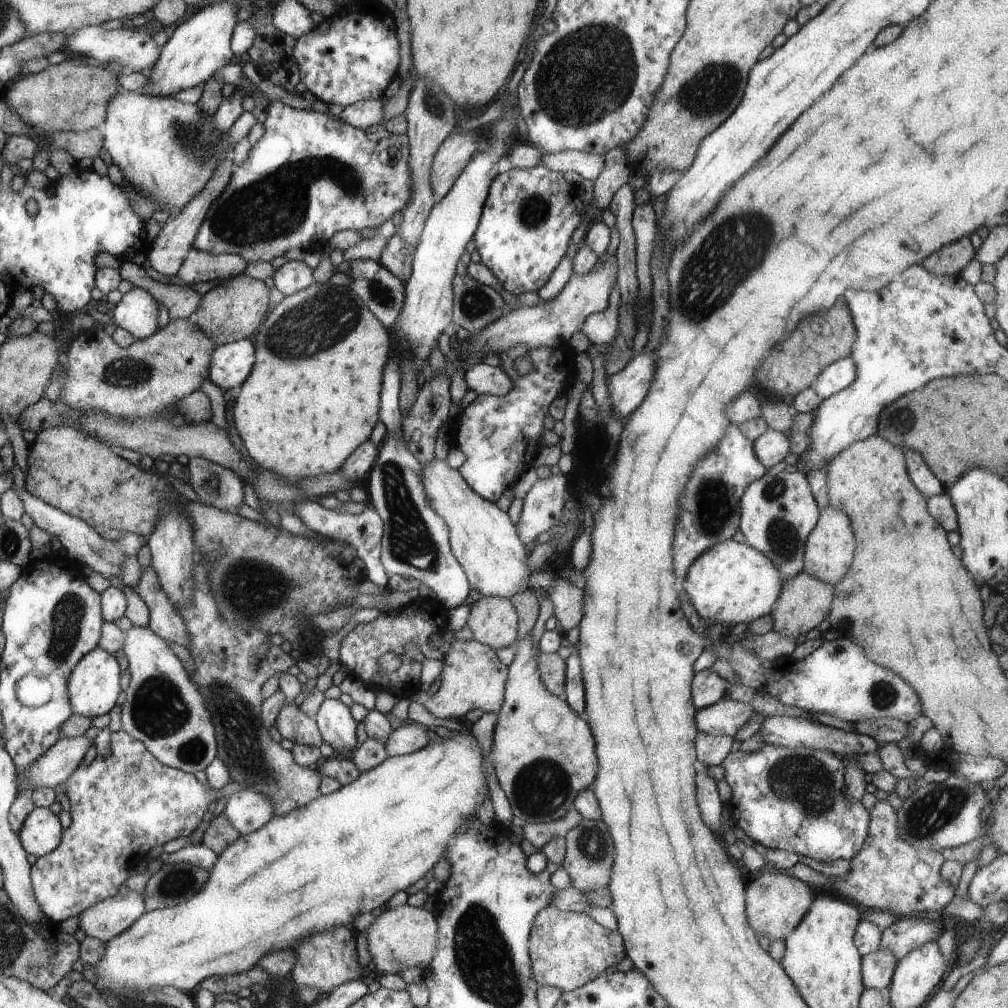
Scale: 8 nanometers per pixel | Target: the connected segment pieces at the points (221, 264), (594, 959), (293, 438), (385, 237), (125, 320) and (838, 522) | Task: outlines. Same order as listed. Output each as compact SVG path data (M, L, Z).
M192 248L176 276L186 285L191 286L202 282L212 282L212 280L228 281L232 279L232 276L242 275L246 267L246 260L240 256L212 256Z
M549 905L542 908L534 918L529 935L529 958L532 977L539 986L552 986L560 988L563 992L575 990L601 976L610 966L616 967L625 957L626 950L620 934L604 928L584 913L562 911Z
M313 283L306 289L286 296L280 304L272 308L270 315L266 316L262 324L261 331L254 336L253 344L256 349L256 363L253 365L253 372L250 372L249 379L242 384L242 390L233 407L234 426L249 456L259 467L272 470L275 474L294 481L340 472L346 460L371 438L374 427L380 419L382 380L386 362L394 351L392 331L381 324L381 320L370 312L368 306L350 288L335 286L332 283Z
M386 220L384 224L380 224L378 228L370 230L367 237L363 237L356 246L343 251L344 261L369 259L379 263L382 258L382 250L386 248L386 244L390 242L390 238L394 236L396 227L392 220Z
M134 287L122 296L112 312L118 327L130 332L135 340L149 338L158 329L158 300L148 290Z
M826 506L819 510L818 523L814 530L808 534L804 546L804 566L802 568L816 580L822 580L822 582L836 587L842 580L842 576L848 572L855 550L856 540L850 518L840 508Z

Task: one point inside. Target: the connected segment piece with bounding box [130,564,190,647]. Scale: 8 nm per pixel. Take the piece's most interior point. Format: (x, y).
(164, 621)

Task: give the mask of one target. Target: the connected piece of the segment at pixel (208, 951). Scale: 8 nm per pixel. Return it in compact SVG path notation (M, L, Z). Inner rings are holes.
M472 730L466 732L454 731L453 736L441 738L439 742L430 742L422 750L412 752L407 756L396 755L384 760L379 766L364 772L360 778L354 782L342 785L340 790L332 792L326 796L321 794L316 800L308 802L302 808L294 808L286 816L276 816L272 818L264 827L252 834L246 834L236 840L232 846L226 849L218 856L217 864L209 869L209 878L206 886L198 892L188 902L161 910L152 910L146 912L137 922L134 922L130 928L126 928L122 934L105 943L105 949L102 958L92 966L96 972L96 988L102 996L116 996L116 992L134 988L136 992L150 992L158 990L164 986L174 986L180 992L192 995L194 988L202 984L207 979L214 976L226 976L246 972L254 966L257 966L258 960L266 956L268 952L274 950L292 949L293 944L298 940L308 938L310 934L324 932L336 928L336 922L342 926L350 927L350 924L356 920L356 916L372 912L380 908L382 904L388 902L396 892L406 891L406 889L418 880L423 878L430 870L433 870L444 858L446 846L450 838L460 830L460 828L470 828L470 820L476 816L476 808L483 805L487 796L490 796L488 783L486 780L486 770L482 765L485 761L482 749L479 746L477 738L472 734Z

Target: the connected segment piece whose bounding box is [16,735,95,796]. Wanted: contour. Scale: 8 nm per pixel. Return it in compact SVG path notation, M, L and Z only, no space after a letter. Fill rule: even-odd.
M88 736L61 738L57 744L48 748L36 762L28 768L16 770L16 788L18 796L31 795L39 788L52 788L62 785L64 780L80 766L86 752L95 740Z

